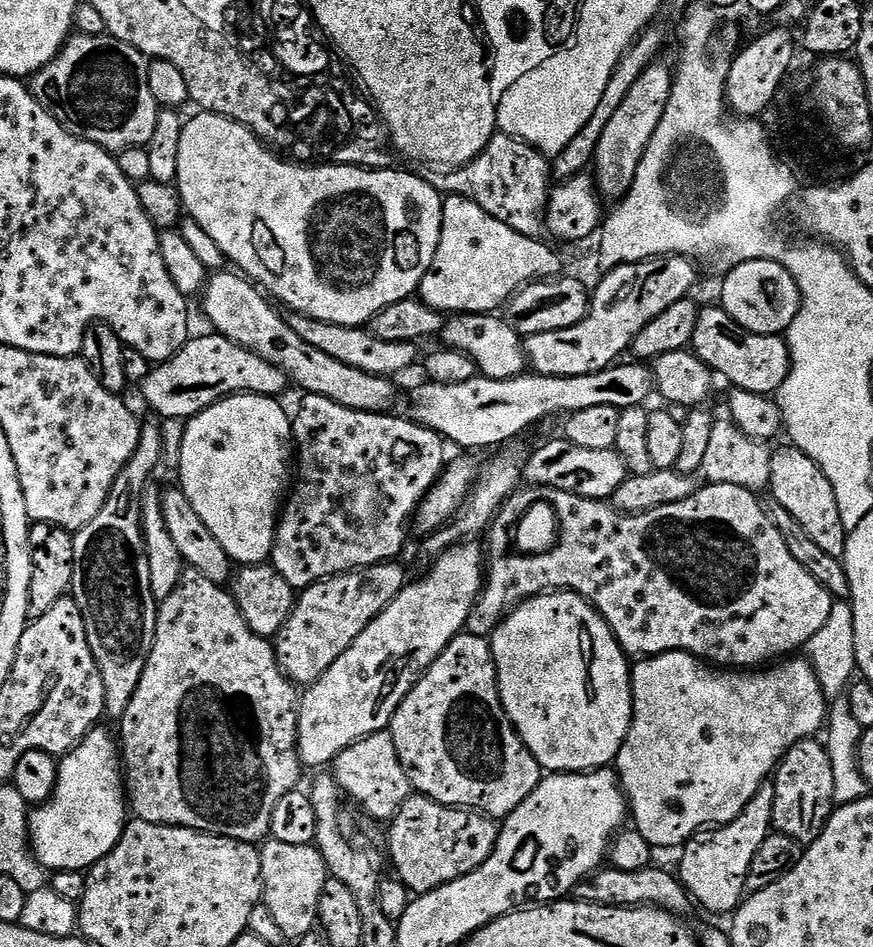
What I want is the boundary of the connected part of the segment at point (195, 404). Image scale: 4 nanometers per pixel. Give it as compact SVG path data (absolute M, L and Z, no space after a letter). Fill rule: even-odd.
M211 334L212 336L193 335L188 343L178 350L169 360L157 363L152 373L139 385L138 392L144 395L144 400L164 420L182 420L197 416L202 410L214 406L219 400L225 400L227 396L239 396L246 392L252 392L256 396L283 397L284 387L289 387L288 375L274 366L265 358L230 342L225 336Z

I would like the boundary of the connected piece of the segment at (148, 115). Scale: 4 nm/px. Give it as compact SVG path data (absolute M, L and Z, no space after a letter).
M73 34L64 43L64 48L42 70L30 77L30 87L34 98L70 134L86 142L94 142L119 154L123 148L143 148L154 138L154 126L158 122L161 109L158 107L148 81L149 59L134 46L116 40L107 34L103 36L82 36Z

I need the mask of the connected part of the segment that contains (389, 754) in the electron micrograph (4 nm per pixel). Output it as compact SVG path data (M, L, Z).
M391 731L375 732L336 755L330 765L330 775L336 779L341 793L348 796L372 820L390 822L402 810L406 798L414 795L414 789L402 762L398 750L394 747Z

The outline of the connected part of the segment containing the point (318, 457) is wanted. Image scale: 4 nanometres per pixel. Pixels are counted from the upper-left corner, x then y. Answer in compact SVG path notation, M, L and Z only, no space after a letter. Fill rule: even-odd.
M305 395L303 399L300 409L294 412L292 422L292 438L295 451L298 453L298 471L294 476L294 487L291 489L278 517L276 541L270 557L272 567L276 568L278 574L282 574L282 578L286 578L286 582L290 582L290 586L297 590L309 588L310 585L316 584L319 580L341 576L344 572L356 572L359 568L369 568L375 564L387 564L395 561L399 557L396 555L403 550L404 543L408 540L410 521L419 513L420 505L423 504L429 492L440 483L446 467L446 459L444 460L446 441L444 437L439 432L423 428L421 424L416 423L411 418L403 420L402 417L396 416L397 414L350 410L346 406L338 406L338 402L330 402L330 398L322 398L321 396Z

